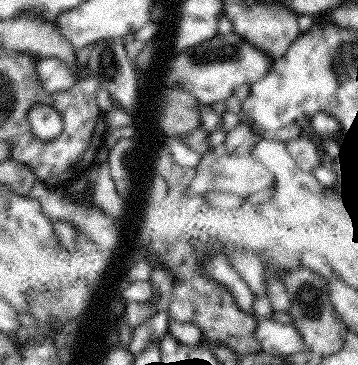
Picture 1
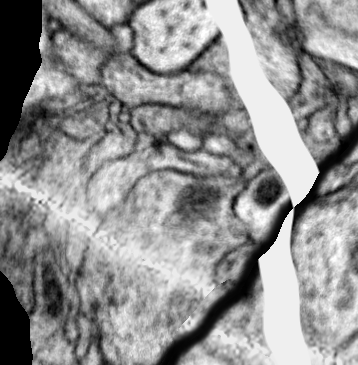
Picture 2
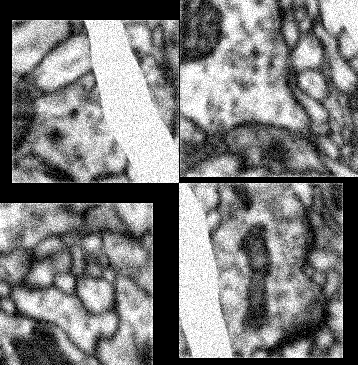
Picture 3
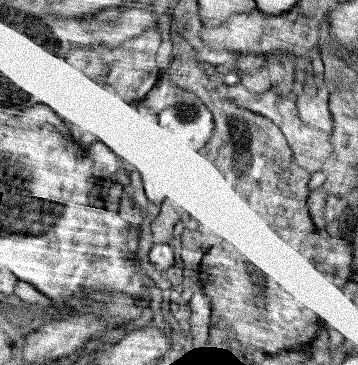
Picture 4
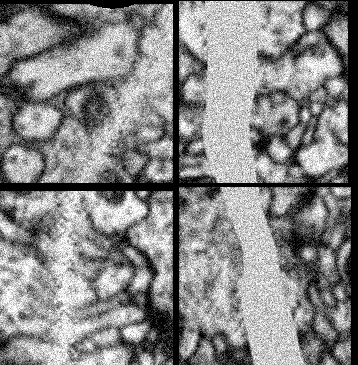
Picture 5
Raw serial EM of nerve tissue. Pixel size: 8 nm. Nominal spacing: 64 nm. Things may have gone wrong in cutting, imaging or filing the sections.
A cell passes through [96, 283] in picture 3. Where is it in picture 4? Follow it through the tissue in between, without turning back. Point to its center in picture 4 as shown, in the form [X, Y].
[311, 111]

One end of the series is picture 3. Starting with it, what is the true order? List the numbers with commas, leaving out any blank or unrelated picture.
3, 4, 2, 5, 1

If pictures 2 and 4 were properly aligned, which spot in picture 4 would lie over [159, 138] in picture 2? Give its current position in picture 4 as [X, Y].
[277, 91]

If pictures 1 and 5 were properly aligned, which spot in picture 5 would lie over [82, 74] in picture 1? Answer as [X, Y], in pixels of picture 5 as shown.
[61, 120]

